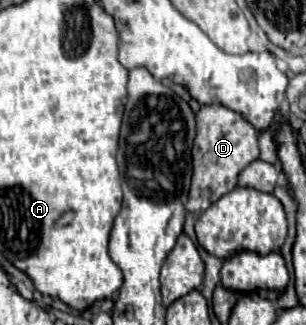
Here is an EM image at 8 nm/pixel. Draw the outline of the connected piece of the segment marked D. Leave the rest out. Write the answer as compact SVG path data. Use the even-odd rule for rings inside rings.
M202 105L196 113L198 133L192 147L192 187L186 203L186 211L202 213L220 195L226 195L236 187L238 173L258 159L258 131L236 111L224 105Z

